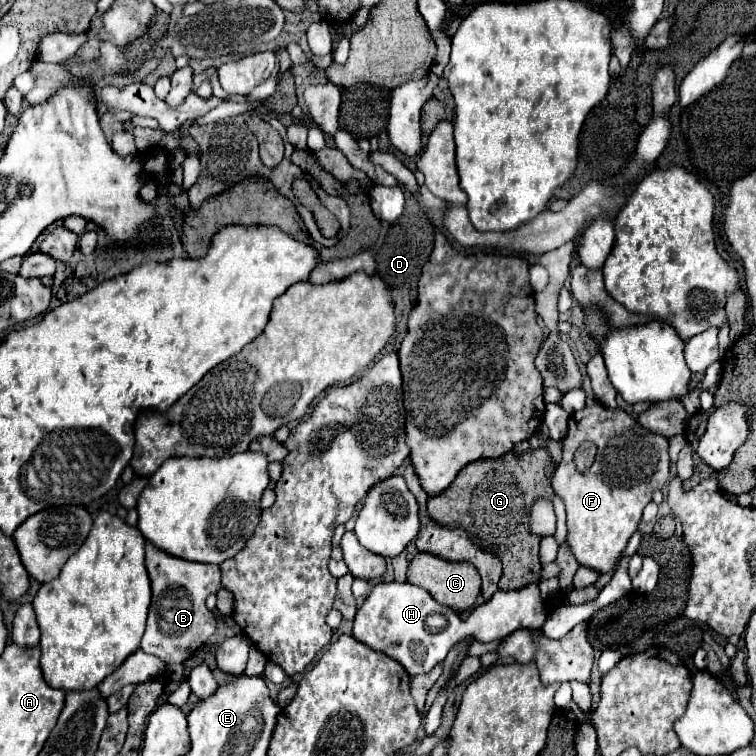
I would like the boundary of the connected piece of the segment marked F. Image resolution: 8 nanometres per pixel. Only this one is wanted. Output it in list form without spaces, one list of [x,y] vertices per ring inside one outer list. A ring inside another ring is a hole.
[[[589,399],[583,411],[569,417],[569,429],[561,445],[563,459],[551,485],[567,509],[567,543],[581,567],[607,575],[637,531],[641,513],[651,503],[653,493],[669,483],[669,441],[641,427],[625,409],[609,409],[601,401]],[[583,441],[597,445],[595,463],[587,473],[579,473],[573,465],[573,453]]]

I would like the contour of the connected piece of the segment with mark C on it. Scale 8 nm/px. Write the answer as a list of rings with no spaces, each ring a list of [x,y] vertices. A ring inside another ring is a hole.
[[[417,553],[413,557],[413,561],[409,563],[409,569],[407,569],[407,581],[417,587],[423,587],[425,591],[431,593],[431,597],[437,603],[443,603],[459,613],[467,611],[475,605],[475,599],[477,599],[479,587],[481,587],[481,577],[471,563],[451,563],[451,561],[439,559],[429,553]]]

